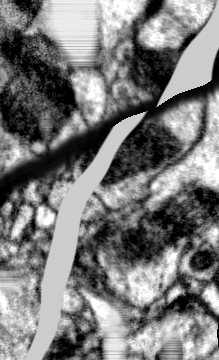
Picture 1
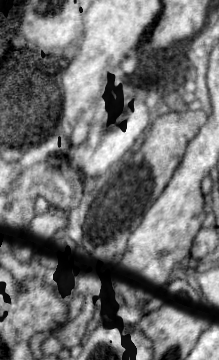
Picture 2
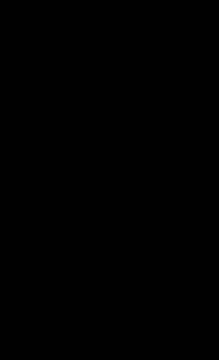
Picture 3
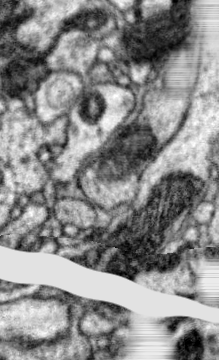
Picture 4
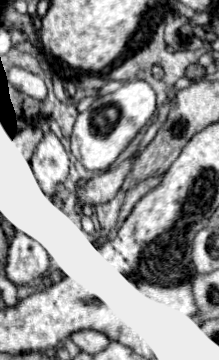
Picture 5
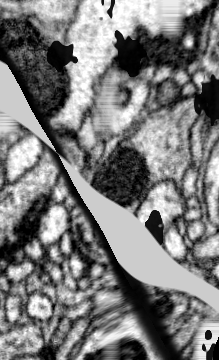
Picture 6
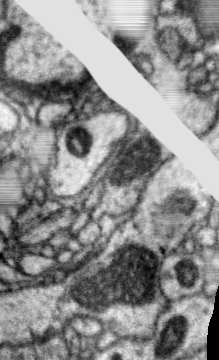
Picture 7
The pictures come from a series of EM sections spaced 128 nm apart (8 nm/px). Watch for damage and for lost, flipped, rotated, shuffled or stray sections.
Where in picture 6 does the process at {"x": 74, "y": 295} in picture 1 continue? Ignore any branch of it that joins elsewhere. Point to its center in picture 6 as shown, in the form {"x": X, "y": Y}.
{"x": 38, "y": 308}

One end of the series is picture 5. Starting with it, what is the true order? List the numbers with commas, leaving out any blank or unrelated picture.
5, 7, 4, 1, 2, 6

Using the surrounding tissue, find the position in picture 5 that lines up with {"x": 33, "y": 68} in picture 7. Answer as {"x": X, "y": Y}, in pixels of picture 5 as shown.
{"x": 63, "y": 45}

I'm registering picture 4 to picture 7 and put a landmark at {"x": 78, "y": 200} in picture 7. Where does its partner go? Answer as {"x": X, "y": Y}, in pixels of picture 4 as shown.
{"x": 83, "y": 175}

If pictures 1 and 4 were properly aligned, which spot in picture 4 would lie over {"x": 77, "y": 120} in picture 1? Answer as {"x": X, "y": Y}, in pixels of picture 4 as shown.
{"x": 61, "y": 87}

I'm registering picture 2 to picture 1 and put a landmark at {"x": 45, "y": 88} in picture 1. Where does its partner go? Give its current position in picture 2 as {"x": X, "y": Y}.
{"x": 35, "y": 93}

